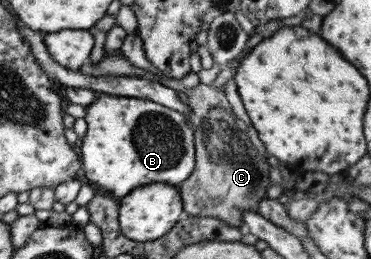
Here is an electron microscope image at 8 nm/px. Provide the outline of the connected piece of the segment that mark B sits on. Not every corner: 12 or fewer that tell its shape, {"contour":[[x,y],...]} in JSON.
{"contour":[[96,92],[81,178],[122,198],[181,183],[193,113]]}

